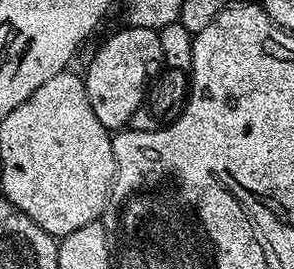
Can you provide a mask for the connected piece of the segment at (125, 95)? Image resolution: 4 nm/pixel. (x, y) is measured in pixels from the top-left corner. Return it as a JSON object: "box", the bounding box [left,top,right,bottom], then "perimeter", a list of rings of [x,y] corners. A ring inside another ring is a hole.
{"box":[83,24,163,132],"perimeter":[[[128,24],[122,27],[94,52],[89,67],[83,70],[91,112],[99,116],[99,124],[110,132],[120,132],[128,127],[131,116],[135,116],[135,108],[139,108],[145,99],[151,79],[163,66],[163,48],[159,48],[156,30]]]}

